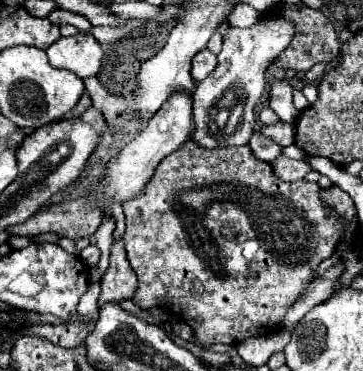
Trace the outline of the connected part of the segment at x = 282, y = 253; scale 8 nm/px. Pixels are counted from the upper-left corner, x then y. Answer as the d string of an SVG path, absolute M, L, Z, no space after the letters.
M193 140L185 142L175 154L169 154L167 158L163 158L163 162L159 162L159 166L155 170L155 178L151 178L151 182L147 184L145 194L137 200L125 202L123 212L125 212L125 224L127 224L125 236L123 236L127 260L131 264L131 268L135 270L137 282L139 282L135 296L133 296L135 306L139 306L139 308L165 306L167 310L171 310L175 316L183 318L183 322L187 322L193 328L193 340L201 348L209 348L213 344L237 346L239 342L251 338L251 336L263 336L263 334L271 334L271 332L279 330L283 326L283 318L285 318L287 310L307 290L319 264L335 252L339 240L343 238L343 222L339 222L341 216L323 204L321 186L317 182L307 182L307 180L285 182L285 180L277 178L273 172L273 166L265 160L255 158L249 144L223 146L223 148L209 150L209 148L199 146Z

